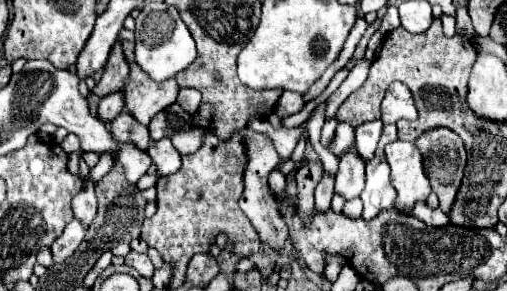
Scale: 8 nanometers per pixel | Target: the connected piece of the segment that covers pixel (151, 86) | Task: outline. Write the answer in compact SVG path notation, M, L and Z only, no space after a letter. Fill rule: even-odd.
M133 63L129 79L123 89L125 111L133 115L141 125L149 125L155 113L175 103L177 93L179 93L179 85L175 79L157 83L147 73L143 73L139 65Z

